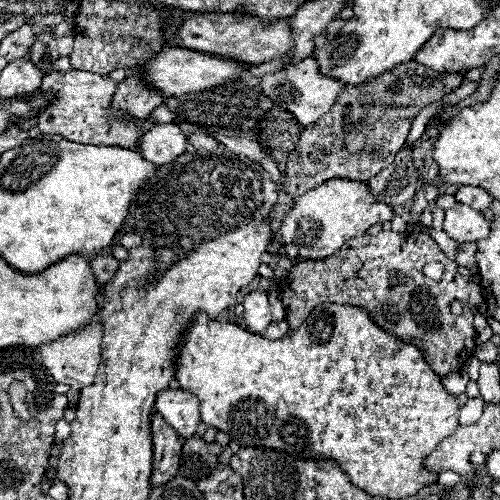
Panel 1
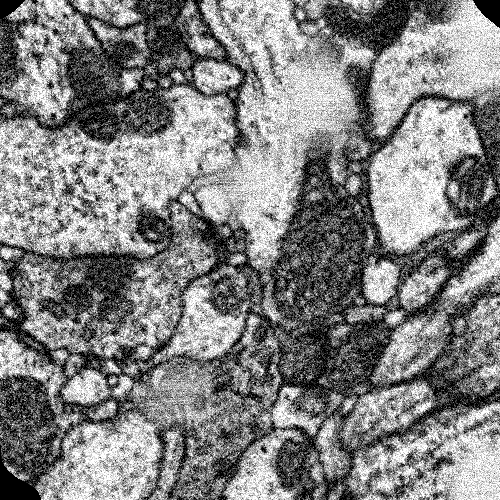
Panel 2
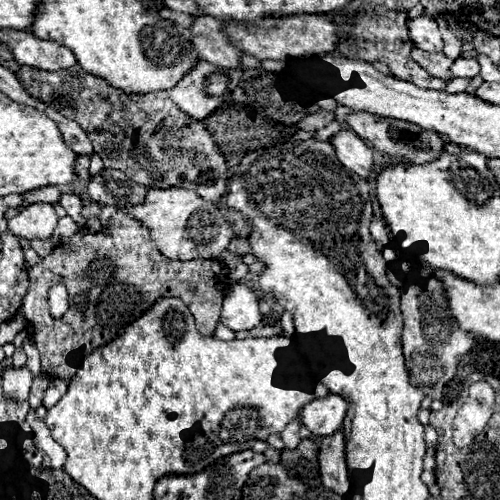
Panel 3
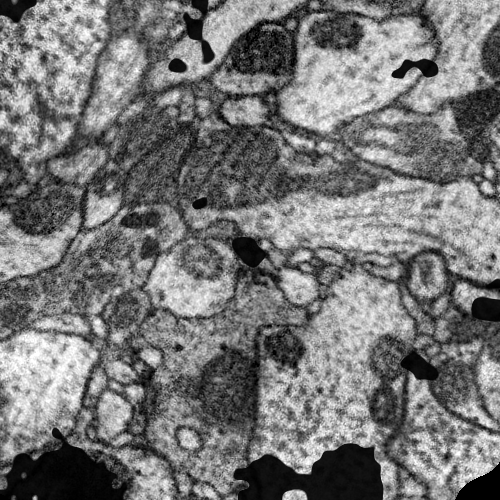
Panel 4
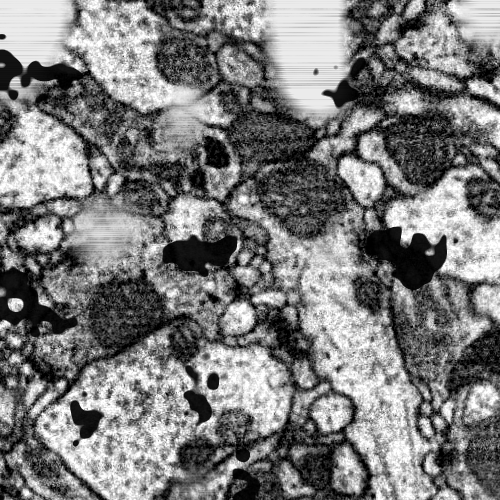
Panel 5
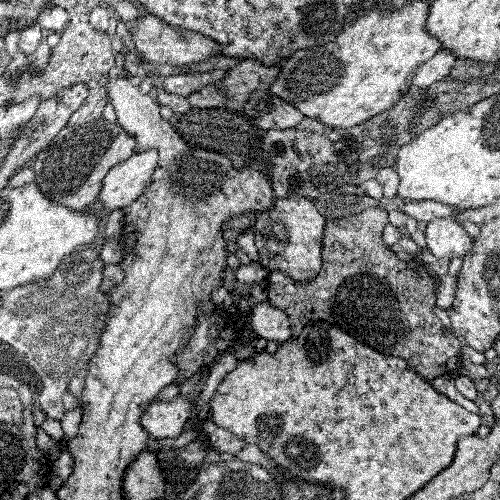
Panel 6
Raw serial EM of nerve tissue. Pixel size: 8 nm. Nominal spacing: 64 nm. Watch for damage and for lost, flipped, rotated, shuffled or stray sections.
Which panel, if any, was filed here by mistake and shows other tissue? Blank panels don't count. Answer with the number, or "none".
none

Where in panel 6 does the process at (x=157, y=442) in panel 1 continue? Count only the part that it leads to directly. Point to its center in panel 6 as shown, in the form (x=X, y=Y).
(x=145, y=483)

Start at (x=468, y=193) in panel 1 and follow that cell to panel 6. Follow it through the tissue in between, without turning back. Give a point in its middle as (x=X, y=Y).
(x=425, y=211)

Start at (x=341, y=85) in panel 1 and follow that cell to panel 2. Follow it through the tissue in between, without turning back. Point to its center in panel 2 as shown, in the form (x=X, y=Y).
(x=304, y=407)

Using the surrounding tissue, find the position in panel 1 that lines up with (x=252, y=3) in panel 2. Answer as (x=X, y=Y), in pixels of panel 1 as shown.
(x=102, y=446)

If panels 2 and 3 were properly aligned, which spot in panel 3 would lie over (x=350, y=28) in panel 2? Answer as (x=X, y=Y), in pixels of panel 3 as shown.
(x=456, y=379)

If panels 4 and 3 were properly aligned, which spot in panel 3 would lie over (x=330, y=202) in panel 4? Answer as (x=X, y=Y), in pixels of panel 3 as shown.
(x=347, y=295)

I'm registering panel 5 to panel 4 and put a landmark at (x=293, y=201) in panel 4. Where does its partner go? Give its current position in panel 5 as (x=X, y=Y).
(x=320, y=263)

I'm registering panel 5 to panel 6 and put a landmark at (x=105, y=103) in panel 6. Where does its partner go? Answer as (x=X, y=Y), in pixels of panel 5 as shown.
(x=400, y=101)

